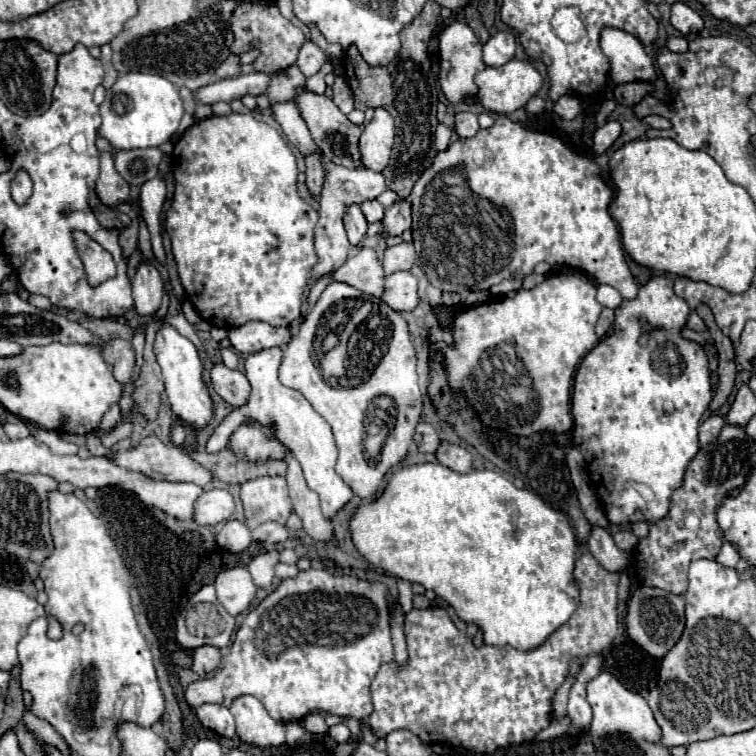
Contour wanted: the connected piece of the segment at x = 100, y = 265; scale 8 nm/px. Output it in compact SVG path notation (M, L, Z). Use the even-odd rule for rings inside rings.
M73 231L73 241L75 241L77 253L79 253L81 261L83 261L87 283L91 287L97 287L103 281L115 277L117 265L115 265L115 261L113 261L109 251L105 251L97 241L93 241L83 231Z

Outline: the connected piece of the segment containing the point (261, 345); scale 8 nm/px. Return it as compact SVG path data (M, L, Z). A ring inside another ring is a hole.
M251 321L243 327L229 329L229 341L241 353L257 353L269 347L283 347L289 343L289 339L289 327L273 327L261 321Z

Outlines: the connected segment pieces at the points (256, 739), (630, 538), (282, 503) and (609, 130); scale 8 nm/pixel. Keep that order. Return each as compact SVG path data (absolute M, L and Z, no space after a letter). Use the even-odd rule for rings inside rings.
M251 695L237 697L231 705L241 741L257 747L279 747L285 743L285 723L269 717L263 703Z
M621 529L613 535L613 541L615 545L621 549L621 551L633 551L635 545L637 545L637 537L629 531L629 529Z
M257 477L241 485L241 501L245 511L245 523L249 529L265 521L277 521L285 525L293 511L291 497L287 493L285 477Z
M609 121L603 127L599 127L593 135L593 151L597 155L605 153L621 135L621 125L617 121Z

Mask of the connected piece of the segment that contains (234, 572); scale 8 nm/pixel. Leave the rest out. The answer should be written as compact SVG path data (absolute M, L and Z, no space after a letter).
M233 567L233 569L221 571L215 579L215 587L217 587L219 603L233 617L237 617L241 611L245 611L251 605L255 591L257 591L257 587L245 567Z

